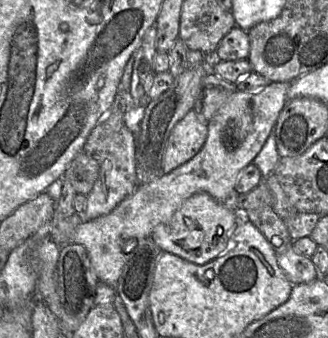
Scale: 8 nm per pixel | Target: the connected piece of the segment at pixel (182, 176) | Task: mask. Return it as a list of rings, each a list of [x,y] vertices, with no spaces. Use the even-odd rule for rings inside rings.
[[[271,82],[256,91],[236,90],[207,122],[206,141],[199,152],[190,160],[169,173],[161,174],[148,184],[136,186],[129,196],[106,215],[92,220],[86,220],[84,212],[79,215],[81,222],[73,233],[73,243],[81,244],[86,249],[99,282],[116,289],[126,264],[123,242],[130,238],[151,237],[153,229],[158,224],[169,221],[181,204],[193,194],[206,192],[217,201],[229,204],[229,199],[235,192],[235,183],[239,174],[248,164],[253,162],[275,127],[278,116],[288,100],[289,84],[290,82]]]

